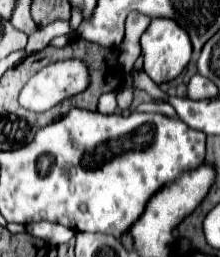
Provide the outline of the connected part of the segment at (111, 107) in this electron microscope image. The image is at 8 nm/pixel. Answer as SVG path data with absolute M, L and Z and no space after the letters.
M107 93L105 97L99 99L99 113L115 113L117 111L117 101L115 101L115 93Z

